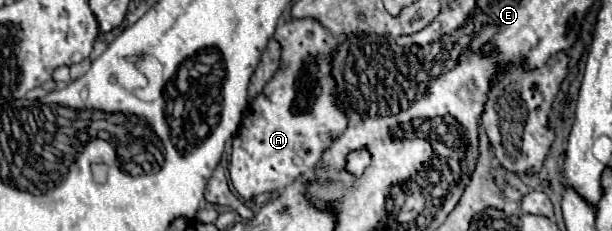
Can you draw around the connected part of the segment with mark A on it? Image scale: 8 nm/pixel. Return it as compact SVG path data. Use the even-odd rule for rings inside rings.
M289 20L277 26L275 40L281 44L281 70L265 90L249 104L233 140L229 178L245 202L263 192L281 192L295 180L313 174L321 152L343 134L347 116L335 102L331 78L331 52L339 44L315 20Z

